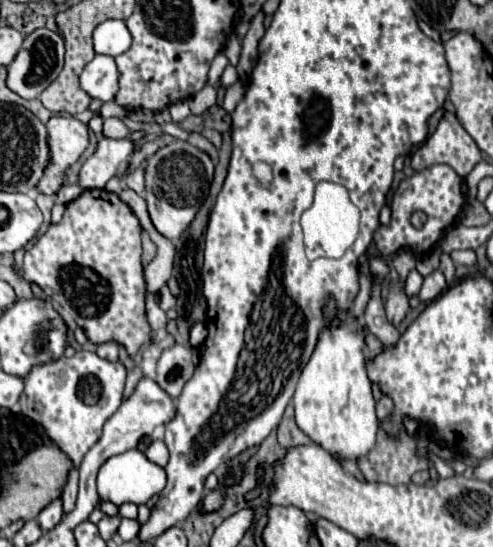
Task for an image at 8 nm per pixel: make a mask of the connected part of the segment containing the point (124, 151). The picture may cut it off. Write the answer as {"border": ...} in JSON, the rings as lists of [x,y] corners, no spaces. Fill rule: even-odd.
{"border":[[[94,117],[88,124],[98,136],[96,152],[82,164],[78,172],[78,184],[82,188],[104,188],[106,182],[118,174],[120,166],[130,158],[134,144],[132,140],[112,140],[102,133],[103,119]]]}

